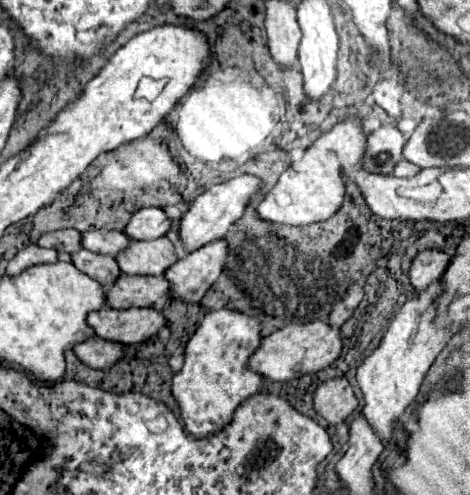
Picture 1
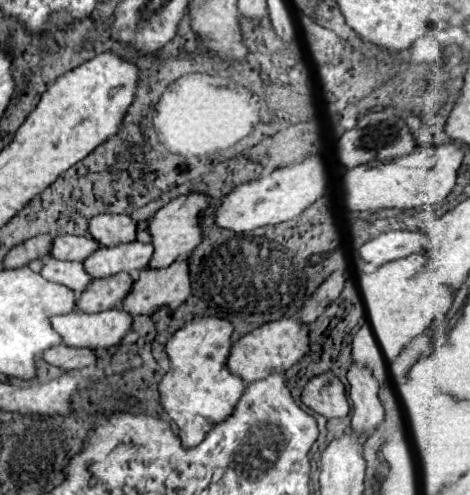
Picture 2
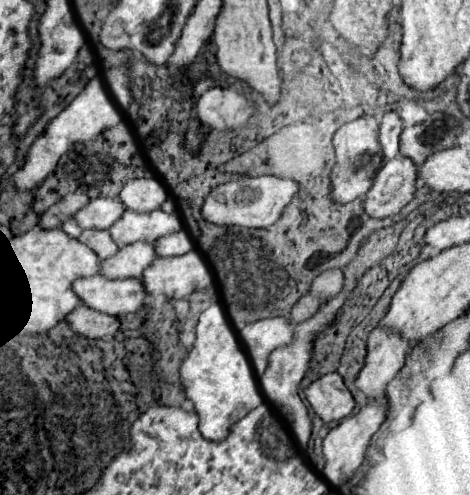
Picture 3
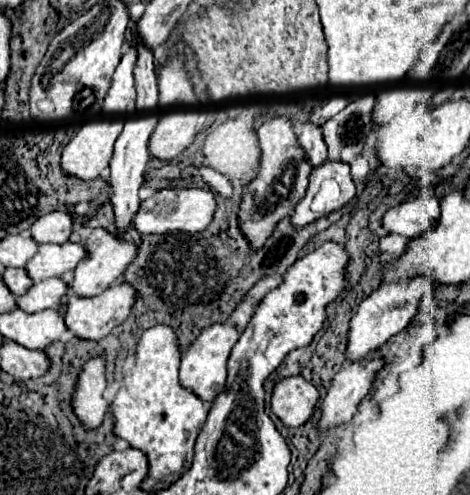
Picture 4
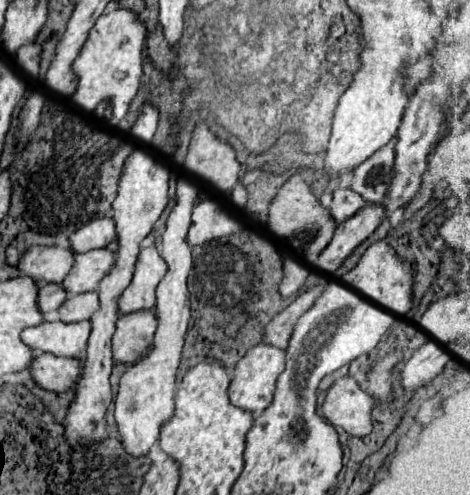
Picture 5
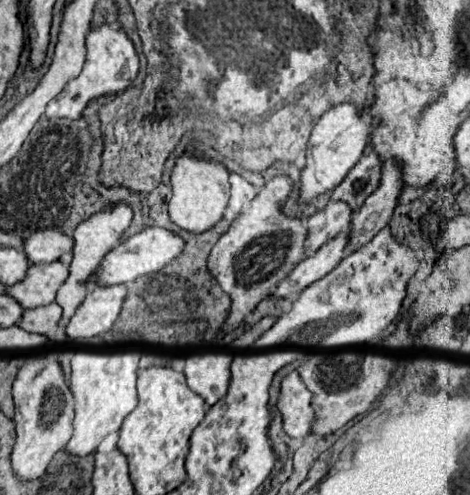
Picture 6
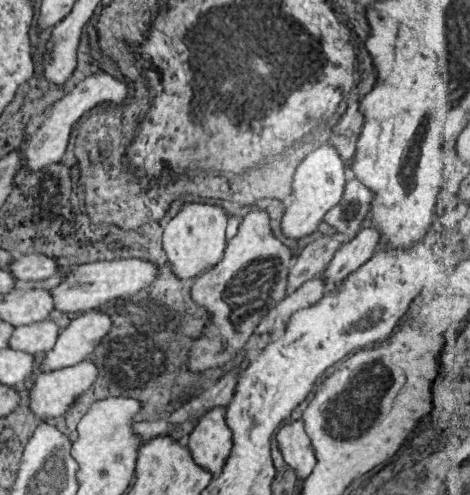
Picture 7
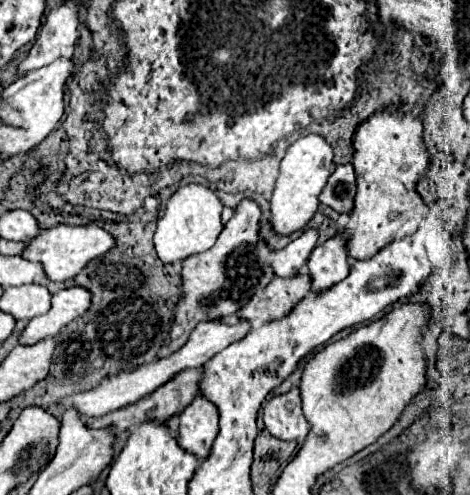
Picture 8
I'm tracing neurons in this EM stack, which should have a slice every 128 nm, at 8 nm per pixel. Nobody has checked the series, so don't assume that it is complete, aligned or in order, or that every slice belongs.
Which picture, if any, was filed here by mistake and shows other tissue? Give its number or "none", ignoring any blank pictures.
none

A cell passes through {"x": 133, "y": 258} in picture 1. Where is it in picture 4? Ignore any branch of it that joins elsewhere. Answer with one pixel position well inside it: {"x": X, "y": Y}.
{"x": 52, "y": 260}

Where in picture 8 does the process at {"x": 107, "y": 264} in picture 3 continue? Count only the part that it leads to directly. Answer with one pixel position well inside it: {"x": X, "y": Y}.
{"x": 26, "y": 303}

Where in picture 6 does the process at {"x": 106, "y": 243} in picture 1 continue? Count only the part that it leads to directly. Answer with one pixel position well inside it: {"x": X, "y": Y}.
{"x": 6, "y": 267}

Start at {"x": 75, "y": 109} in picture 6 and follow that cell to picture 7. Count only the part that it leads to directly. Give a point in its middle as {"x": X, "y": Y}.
{"x": 44, "y": 144}

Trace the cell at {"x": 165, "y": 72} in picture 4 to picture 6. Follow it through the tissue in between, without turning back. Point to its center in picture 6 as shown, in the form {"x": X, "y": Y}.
{"x": 201, "y": 190}

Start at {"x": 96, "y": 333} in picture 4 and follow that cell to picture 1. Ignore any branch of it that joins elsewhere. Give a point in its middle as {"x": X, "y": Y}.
{"x": 190, "y": 278}

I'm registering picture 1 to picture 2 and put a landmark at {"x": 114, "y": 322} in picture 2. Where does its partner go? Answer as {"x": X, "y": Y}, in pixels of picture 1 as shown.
{"x": 127, "y": 317}

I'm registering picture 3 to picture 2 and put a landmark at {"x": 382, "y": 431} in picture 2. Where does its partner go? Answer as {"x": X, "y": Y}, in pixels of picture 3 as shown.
{"x": 384, "y": 429}

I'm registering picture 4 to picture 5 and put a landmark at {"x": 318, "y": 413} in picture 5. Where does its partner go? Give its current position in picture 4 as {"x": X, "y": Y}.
{"x": 260, "y": 413}

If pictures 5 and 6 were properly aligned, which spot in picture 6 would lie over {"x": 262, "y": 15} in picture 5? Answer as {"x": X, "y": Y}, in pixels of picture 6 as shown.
{"x": 259, "y": 2}

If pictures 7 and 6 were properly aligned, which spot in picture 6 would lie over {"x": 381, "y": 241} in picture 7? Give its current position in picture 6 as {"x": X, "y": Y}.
{"x": 380, "y": 227}

